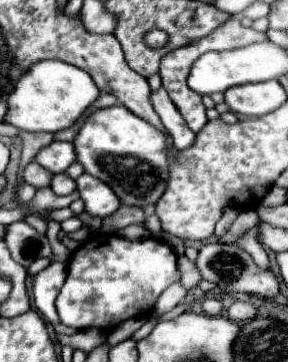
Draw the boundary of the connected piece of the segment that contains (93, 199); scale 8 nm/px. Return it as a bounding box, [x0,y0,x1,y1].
[76,173,120,217]

